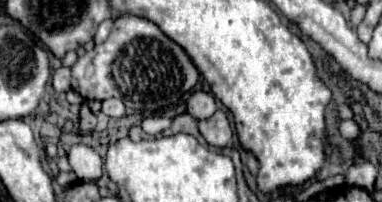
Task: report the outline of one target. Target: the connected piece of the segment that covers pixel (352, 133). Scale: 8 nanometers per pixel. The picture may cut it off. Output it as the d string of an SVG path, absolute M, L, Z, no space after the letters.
M352 119L342 121L342 123L340 123L340 135L342 135L344 139L348 139L348 141L356 141L356 139L360 137L360 127L358 127Z

